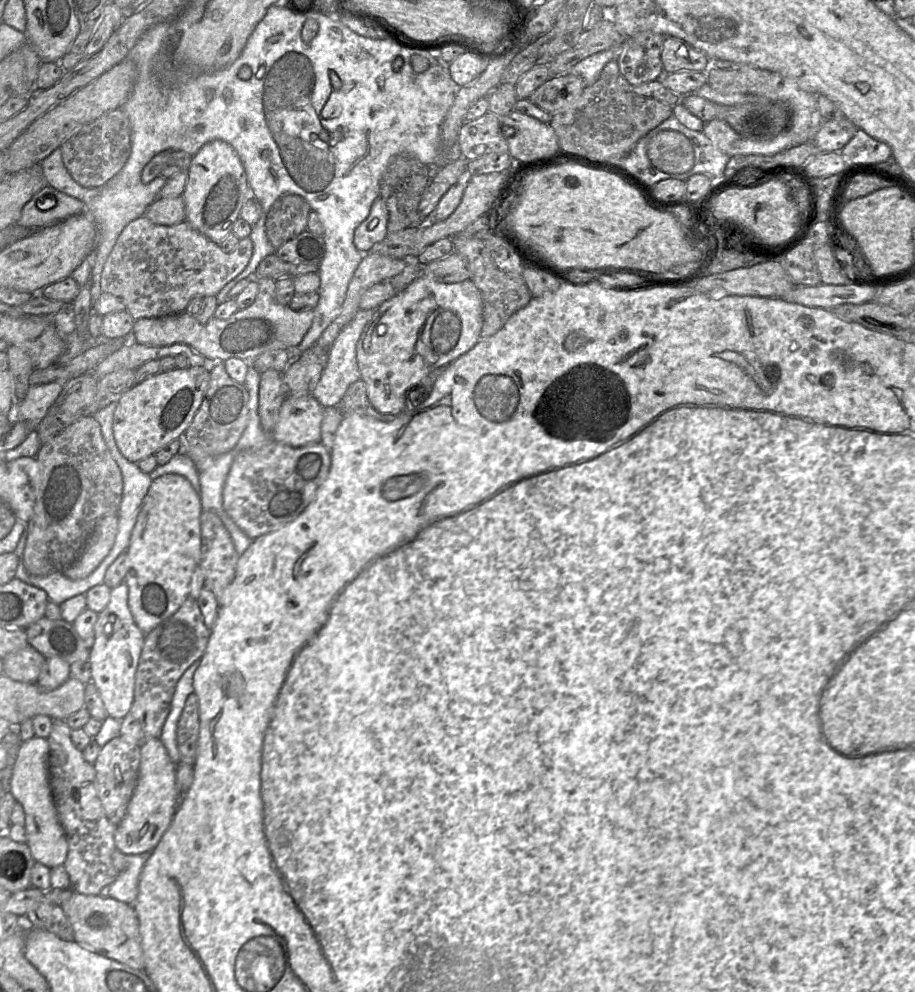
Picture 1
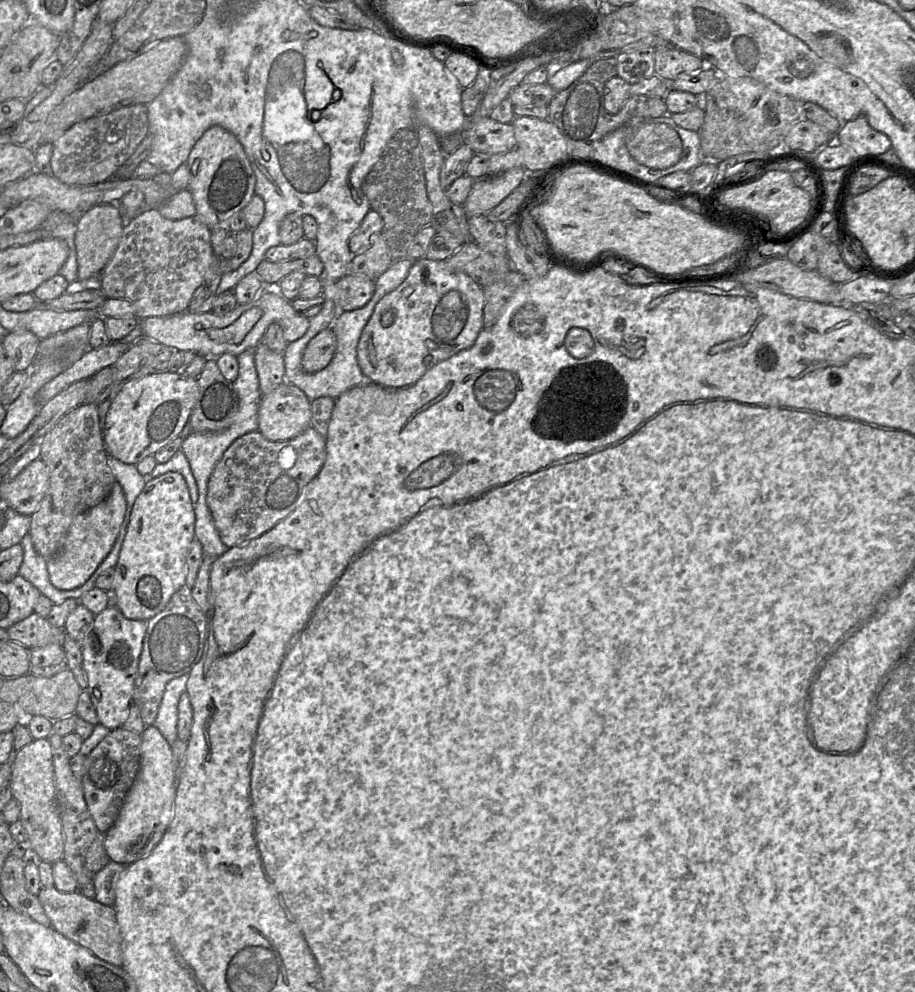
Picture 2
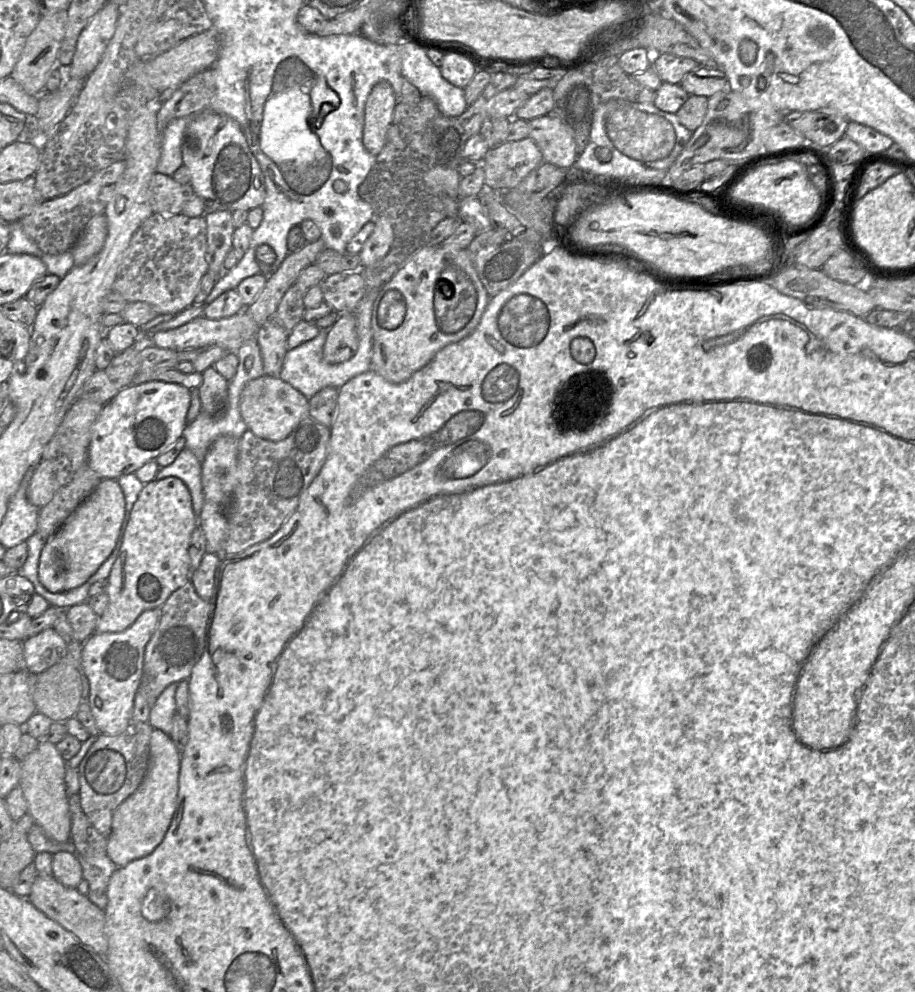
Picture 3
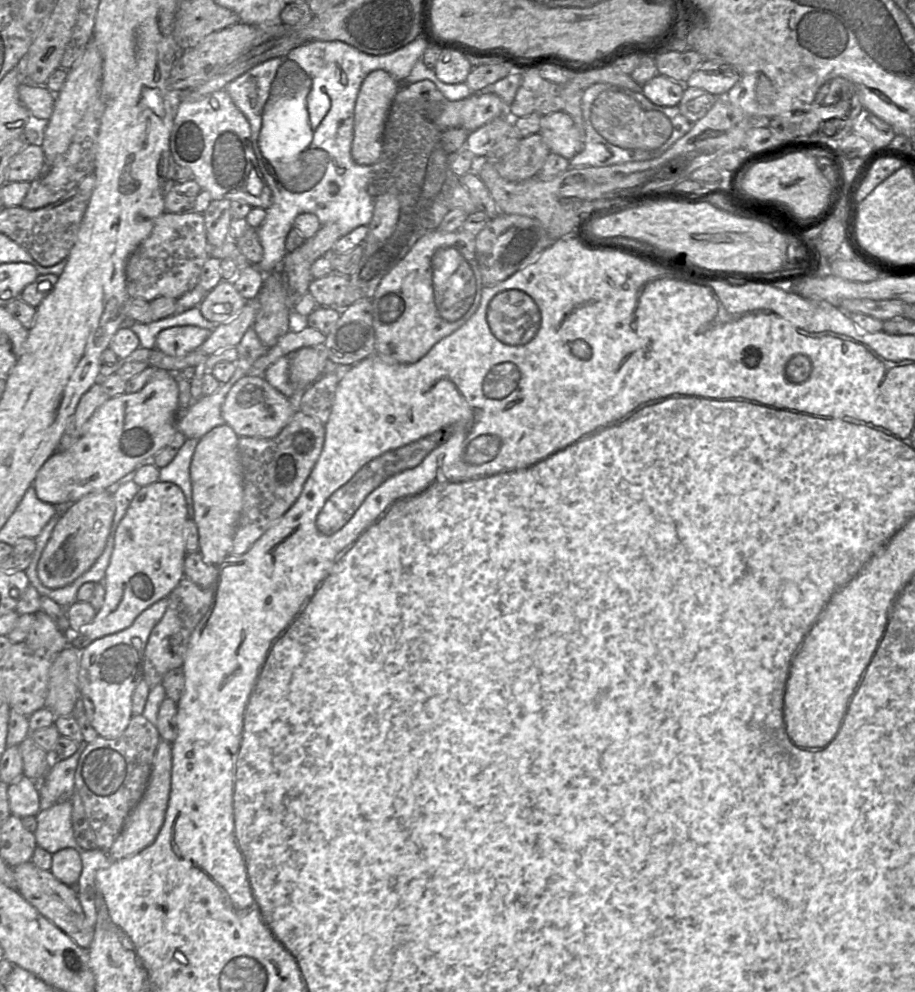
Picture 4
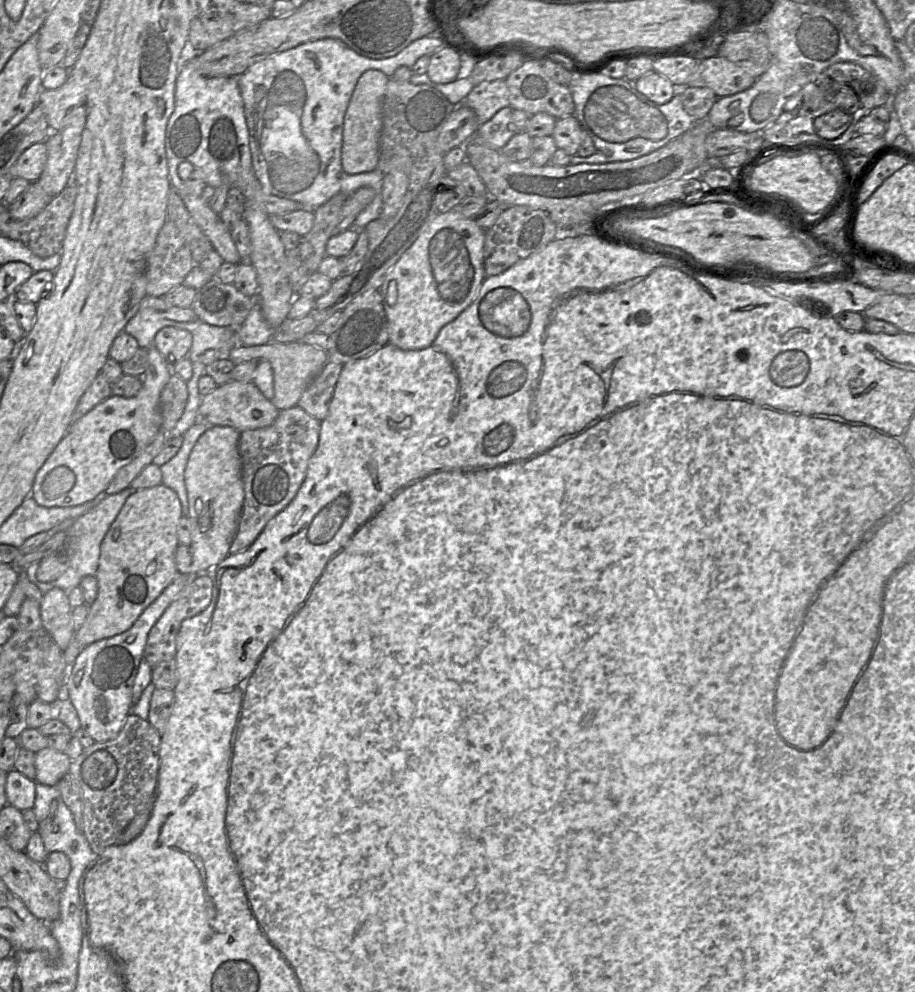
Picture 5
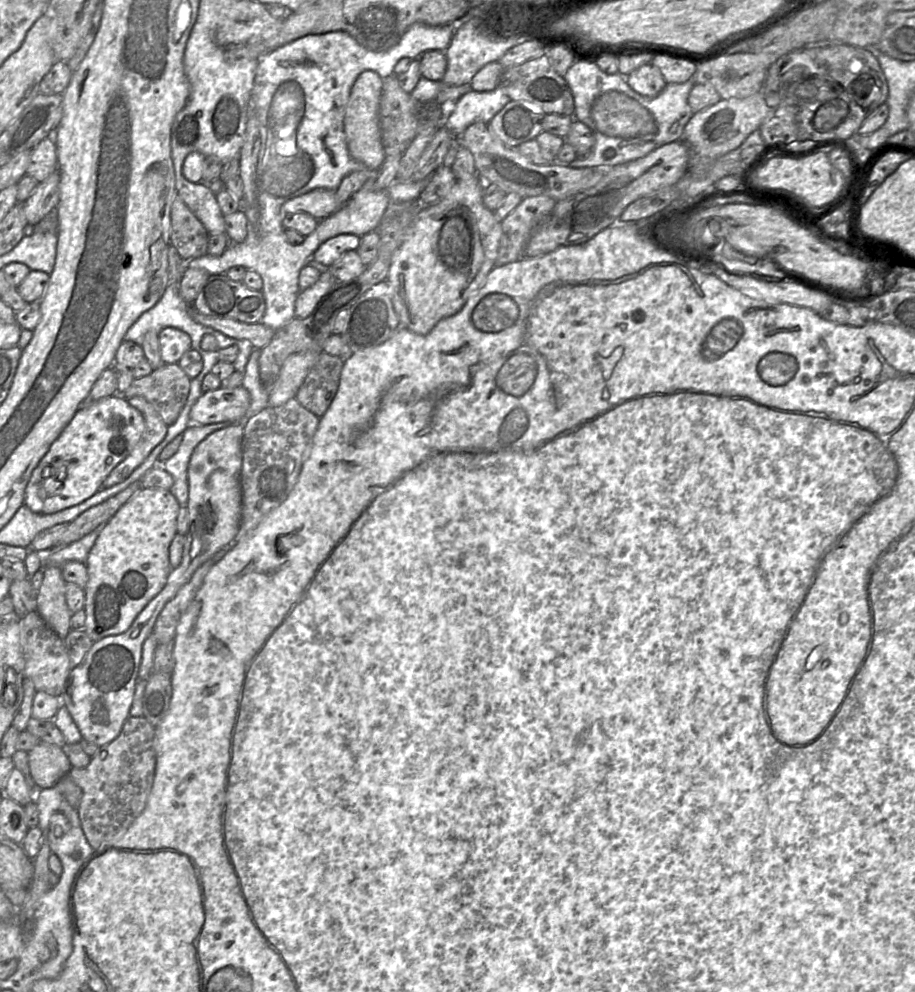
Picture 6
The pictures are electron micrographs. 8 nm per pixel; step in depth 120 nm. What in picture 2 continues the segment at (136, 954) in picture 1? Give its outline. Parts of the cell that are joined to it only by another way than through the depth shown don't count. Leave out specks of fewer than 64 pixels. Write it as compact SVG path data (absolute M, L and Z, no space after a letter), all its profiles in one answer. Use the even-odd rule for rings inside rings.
M55 886L42 887L37 897L55 930L102 960L115 966L123 966L122 935L113 907L88 898L79 891L62 892Z

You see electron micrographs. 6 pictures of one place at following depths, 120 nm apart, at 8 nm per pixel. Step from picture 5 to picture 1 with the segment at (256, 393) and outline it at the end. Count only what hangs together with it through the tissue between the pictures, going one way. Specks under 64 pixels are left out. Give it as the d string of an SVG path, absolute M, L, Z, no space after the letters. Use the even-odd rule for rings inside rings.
M288 395L271 431L272 439L292 447L320 442L323 410L324 407L312 395Z

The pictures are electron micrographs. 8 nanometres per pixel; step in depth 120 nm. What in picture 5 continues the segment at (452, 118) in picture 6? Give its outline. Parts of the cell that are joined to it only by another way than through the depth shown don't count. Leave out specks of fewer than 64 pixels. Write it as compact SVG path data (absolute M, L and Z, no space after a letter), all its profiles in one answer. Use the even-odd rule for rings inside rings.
M495 80L475 85L462 104L474 110L480 126L490 120L500 109L509 106L507 84L505 80Z

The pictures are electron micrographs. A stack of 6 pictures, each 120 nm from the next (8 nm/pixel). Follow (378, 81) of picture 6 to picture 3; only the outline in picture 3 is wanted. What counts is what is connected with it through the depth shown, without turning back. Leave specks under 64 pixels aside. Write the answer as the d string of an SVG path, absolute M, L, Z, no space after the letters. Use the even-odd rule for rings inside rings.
M389 82L374 85L365 104L363 128L363 145L372 155L377 156L383 149L396 104L397 97Z

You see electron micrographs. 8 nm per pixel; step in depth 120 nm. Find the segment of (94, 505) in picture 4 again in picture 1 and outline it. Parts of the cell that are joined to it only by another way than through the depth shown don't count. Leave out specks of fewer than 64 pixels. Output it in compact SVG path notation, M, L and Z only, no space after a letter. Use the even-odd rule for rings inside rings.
M118 514L100 519L79 558L62 573L72 580L89 576L110 552L118 532Z

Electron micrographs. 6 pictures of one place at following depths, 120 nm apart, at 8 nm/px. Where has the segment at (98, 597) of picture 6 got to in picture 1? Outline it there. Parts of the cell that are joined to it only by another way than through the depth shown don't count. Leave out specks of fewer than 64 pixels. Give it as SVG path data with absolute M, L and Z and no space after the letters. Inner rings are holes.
M165 474L152 480L133 527L126 549L128 570L124 582L128 587L130 612L144 634L148 634L164 620L174 614L190 593L190 582L201 557L202 512L200 496L191 483L182 475Z

